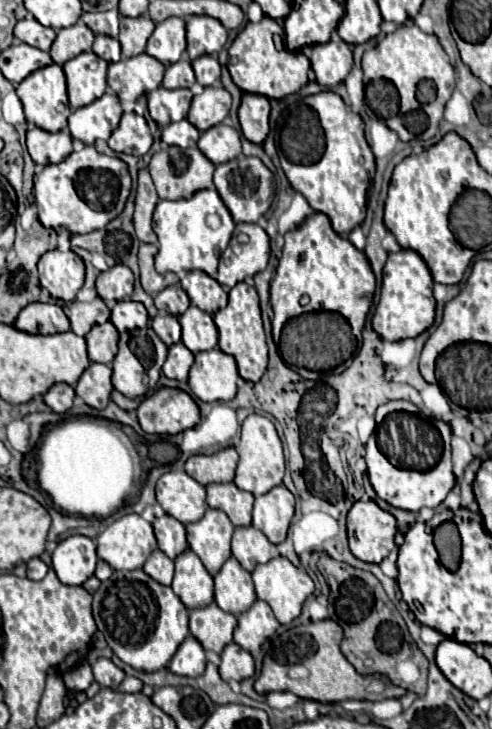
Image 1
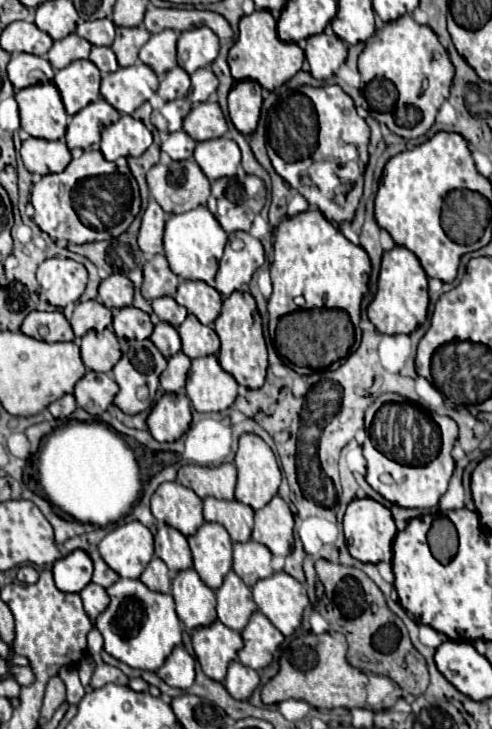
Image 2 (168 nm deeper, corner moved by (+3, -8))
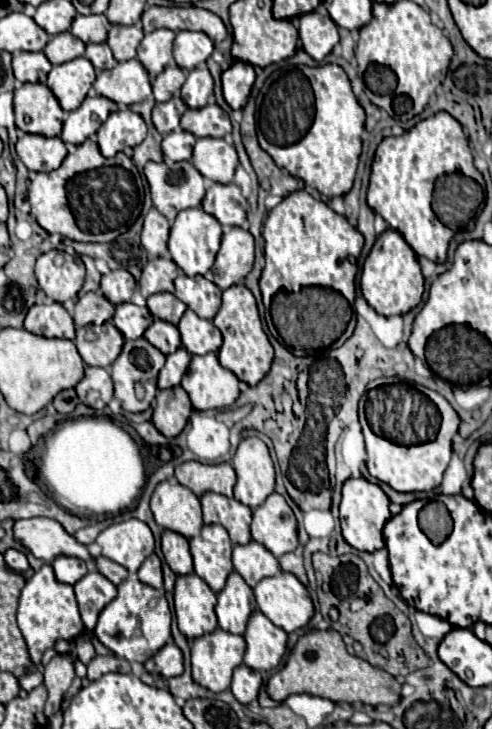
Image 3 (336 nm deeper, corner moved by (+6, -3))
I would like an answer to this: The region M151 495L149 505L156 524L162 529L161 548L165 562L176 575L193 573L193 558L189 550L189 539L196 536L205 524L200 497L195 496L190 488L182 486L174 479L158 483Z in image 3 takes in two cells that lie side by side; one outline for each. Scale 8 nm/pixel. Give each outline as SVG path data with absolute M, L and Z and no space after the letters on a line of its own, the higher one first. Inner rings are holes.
M174 479L157 484L149 502L153 518L161 529L193 538L204 526L201 499Z
M161 530L161 548L165 562L170 570L176 575L193 573L193 558L189 550L189 539L172 532L172 530Z

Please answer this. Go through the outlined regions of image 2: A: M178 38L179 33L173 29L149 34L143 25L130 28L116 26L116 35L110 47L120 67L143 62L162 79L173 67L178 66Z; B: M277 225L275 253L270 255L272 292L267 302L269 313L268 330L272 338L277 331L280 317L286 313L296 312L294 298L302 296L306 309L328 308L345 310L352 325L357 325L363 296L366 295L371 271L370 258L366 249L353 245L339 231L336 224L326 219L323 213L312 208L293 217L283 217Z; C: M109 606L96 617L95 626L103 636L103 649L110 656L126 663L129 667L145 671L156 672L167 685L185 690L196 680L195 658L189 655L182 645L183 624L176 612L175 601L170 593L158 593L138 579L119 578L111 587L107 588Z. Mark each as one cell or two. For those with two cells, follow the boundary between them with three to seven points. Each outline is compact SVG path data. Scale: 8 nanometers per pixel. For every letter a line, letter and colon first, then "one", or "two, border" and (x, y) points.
A: two, border (150, 34), (138, 51), (138, 59), (140, 61)
B: one
C: two, border (181, 645), (178, 644), (168, 654), (156, 671)

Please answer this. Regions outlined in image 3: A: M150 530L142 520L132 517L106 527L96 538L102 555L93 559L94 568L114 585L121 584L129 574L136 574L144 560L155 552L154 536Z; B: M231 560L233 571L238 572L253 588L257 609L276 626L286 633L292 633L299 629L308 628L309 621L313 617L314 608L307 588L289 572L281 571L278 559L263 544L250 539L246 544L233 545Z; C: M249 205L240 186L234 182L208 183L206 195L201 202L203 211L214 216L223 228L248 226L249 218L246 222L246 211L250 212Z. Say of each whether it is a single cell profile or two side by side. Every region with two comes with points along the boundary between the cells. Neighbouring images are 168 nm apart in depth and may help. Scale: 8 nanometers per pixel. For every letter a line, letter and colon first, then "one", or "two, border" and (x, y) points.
A: two, border (102, 555), (119, 563), (129, 573)
B: two, border (280, 570), (275, 575), (263, 578), (253, 589)
C: one

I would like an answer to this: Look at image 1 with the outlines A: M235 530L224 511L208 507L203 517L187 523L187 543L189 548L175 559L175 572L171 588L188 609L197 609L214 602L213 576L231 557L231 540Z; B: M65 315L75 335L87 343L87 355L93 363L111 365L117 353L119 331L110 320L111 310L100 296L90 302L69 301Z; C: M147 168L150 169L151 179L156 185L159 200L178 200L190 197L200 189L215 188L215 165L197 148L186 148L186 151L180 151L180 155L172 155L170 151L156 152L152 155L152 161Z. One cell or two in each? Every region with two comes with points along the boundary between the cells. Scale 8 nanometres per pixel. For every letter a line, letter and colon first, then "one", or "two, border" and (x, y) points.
A: two, border (188, 548), (198, 557), (212, 576)
B: two, border (108, 321), (94, 324), (83, 337)
C: one

